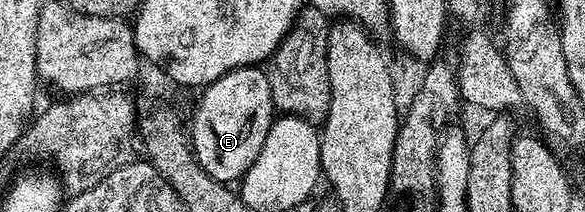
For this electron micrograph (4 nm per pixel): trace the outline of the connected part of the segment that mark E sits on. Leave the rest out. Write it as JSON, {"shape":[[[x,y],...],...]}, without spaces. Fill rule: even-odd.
{"shape":[[[259,67],[234,69],[213,84],[202,90],[199,102],[195,105],[195,114],[189,123],[189,140],[191,152],[195,154],[195,162],[215,181],[235,183],[243,178],[249,167],[257,159],[261,147],[265,143],[265,135],[269,135],[269,127],[277,116],[273,103],[273,95],[269,91],[269,79],[266,72]]]}

